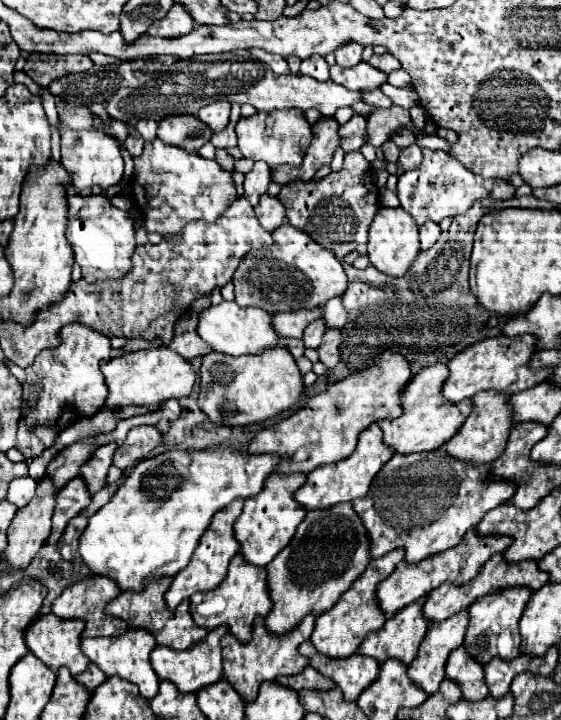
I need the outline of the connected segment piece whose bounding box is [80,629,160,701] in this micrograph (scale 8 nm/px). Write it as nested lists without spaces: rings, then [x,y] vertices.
[[[128,629],[124,635],[120,637],[96,637],[96,639],[84,639],[82,641],[82,653],[94,663],[98,665],[108,677],[112,675],[118,675],[130,683],[136,683],[138,689],[140,689],[140,695],[144,699],[152,699],[156,693],[158,693],[158,675],[154,673],[154,669],[150,667],[150,651],[156,647],[156,641],[154,637],[144,631],[144,629]]]

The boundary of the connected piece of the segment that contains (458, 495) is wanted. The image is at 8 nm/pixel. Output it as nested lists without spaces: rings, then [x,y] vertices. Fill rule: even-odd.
[[[436,449],[430,453],[412,453],[412,455],[394,453],[394,457],[374,477],[370,493],[362,499],[352,501],[354,511],[358,513],[358,517],[362,519],[368,531],[370,557],[378,559],[392,549],[404,549],[406,553],[404,561],[410,565],[416,565],[434,553],[442,553],[458,545],[464,533],[476,527],[486,511],[506,503],[506,497],[510,497],[510,485],[486,485],[486,481],[482,481],[482,477],[486,477],[488,467],[490,465],[476,467],[470,463],[462,463],[450,457],[442,449]]]

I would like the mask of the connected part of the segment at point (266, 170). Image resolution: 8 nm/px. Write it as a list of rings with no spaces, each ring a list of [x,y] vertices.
[[[256,161],[244,181],[244,197],[250,201],[250,205],[258,203],[258,199],[266,193],[268,183],[270,183],[270,167],[264,161]]]

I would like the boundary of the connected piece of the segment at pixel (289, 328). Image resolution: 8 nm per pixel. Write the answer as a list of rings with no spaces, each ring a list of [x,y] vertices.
[[[320,309],[314,311],[298,311],[298,313],[274,313],[272,315],[272,327],[278,333],[278,337],[302,337],[306,325],[310,321],[316,321],[322,315]]]

